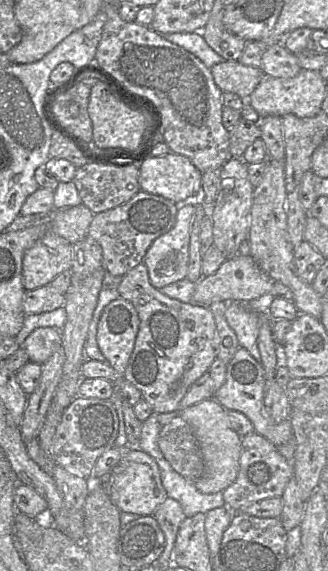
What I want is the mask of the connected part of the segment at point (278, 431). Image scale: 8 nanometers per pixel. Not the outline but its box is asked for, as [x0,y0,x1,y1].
[214,346,294,447]

